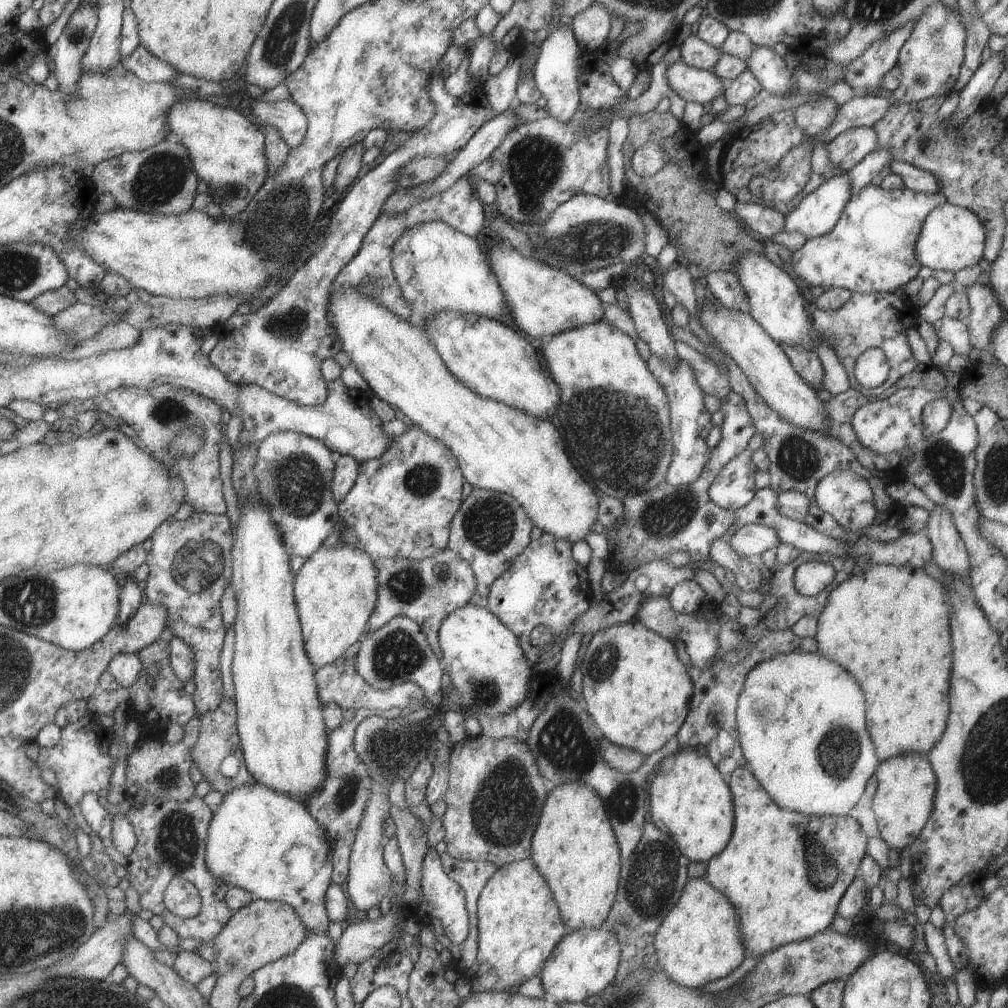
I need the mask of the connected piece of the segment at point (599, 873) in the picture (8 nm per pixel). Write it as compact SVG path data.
M580 780L552 787L530 842L530 859L545 879L567 930L599 928L617 892L620 852L597 793Z

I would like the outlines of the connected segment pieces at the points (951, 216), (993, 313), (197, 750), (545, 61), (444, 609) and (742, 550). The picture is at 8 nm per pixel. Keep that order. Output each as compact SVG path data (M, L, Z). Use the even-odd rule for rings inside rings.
M945 203L929 211L921 225L914 242L915 258L920 266L936 270L957 272L965 267L977 264L982 258L985 229L981 221L968 208Z
M975 281L972 285L961 289L966 294L970 306L970 313L964 325L968 330L968 341L972 350L977 354L980 349L988 350L993 327L997 326L1005 314L989 285L985 286Z
M223 695L217 708L209 712L201 713L197 717L200 720L200 731L198 732L195 744L190 748L190 757L193 762L193 767L202 774L203 780L210 784L211 790L217 790L217 792L224 795L231 792L234 788L241 786L241 784L255 784L254 778L246 769L241 752L240 740L236 731L236 706L234 699ZM229 754L233 754L238 760L238 770L233 777L223 776L219 771L221 760L225 756L229 756Z
M565 23L555 25L538 46L532 77L541 96L545 97L548 116L554 116L558 121L567 121L580 104L578 76L582 51L575 40L572 27Z
M445 547L430 557L420 559L383 558L374 560L378 570L376 603L369 615L367 627L375 630L396 616L413 619L426 634L431 650L443 660L438 643L439 625L452 610L468 603L476 589L476 580L469 563Z
M748 524L739 527L726 538L731 550L743 556L761 554L764 550L775 549L779 540L772 528L763 525Z

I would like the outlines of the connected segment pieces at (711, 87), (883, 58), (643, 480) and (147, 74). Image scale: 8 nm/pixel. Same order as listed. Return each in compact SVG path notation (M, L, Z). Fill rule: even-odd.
M677 59L665 72L665 78L670 86L685 102L712 101L724 91L720 78L711 71L696 69Z
M906 23L873 41L864 53L844 65L842 80L858 94L871 94L875 88L880 89L884 74L897 65L899 49L910 35L912 26L913 23Z
M606 320L575 327L553 335L543 342L541 354L547 364L546 371L558 388L559 404L554 421L563 432L572 465L598 492L621 500L627 493L648 491L664 481L672 455L668 398L661 385L653 378L641 360L635 343L628 335L608 324Z
M137 45L121 64L125 70L132 72L146 83L168 83L178 72L166 62L155 58L145 47Z

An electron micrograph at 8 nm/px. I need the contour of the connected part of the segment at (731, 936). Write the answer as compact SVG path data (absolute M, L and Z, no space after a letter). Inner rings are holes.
M705 878L688 879L685 883L677 904L669 909L656 930L654 947L662 971L673 982L691 988L727 976L748 956L735 907Z

